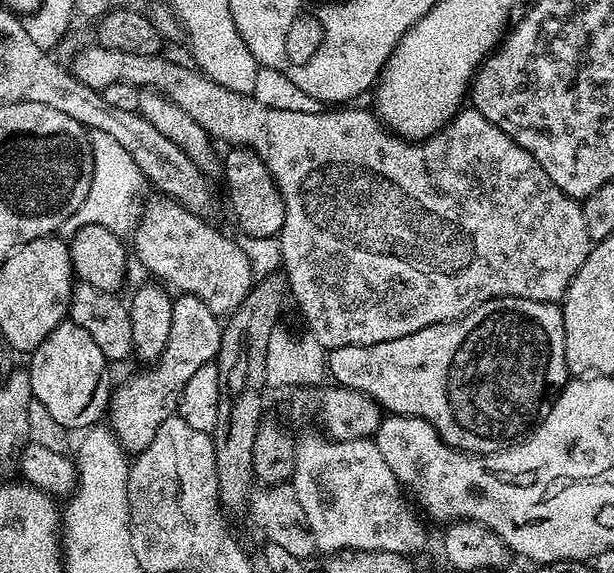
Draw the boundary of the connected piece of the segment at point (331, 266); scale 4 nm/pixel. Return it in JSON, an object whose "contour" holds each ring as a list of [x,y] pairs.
{"contour":[[[97,44],[83,45],[77,54],[73,55],[72,73],[88,88],[102,91],[108,84],[120,82],[132,84],[139,88],[155,90],[172,100],[172,104],[180,104],[196,124],[200,124],[219,143],[230,142],[234,148],[249,148],[266,162],[268,172],[273,176],[278,186],[280,196],[284,200],[284,224],[280,239],[282,241],[282,263],[289,293],[298,301],[302,309],[302,318],[306,321],[309,337],[315,338],[327,351],[341,346],[371,346],[388,340],[396,340],[400,336],[408,336],[412,332],[420,332],[420,328],[434,326],[438,322],[451,322],[464,316],[473,306],[487,302],[493,298],[523,298],[524,300],[540,300],[541,302],[561,303],[566,297],[566,289],[570,281],[580,272],[584,260],[590,254],[591,241],[588,227],[584,225],[582,203],[577,198],[569,198],[538,166],[538,162],[516,140],[509,138],[496,124],[492,124],[479,110],[463,108],[455,114],[447,126],[433,134],[430,138],[407,140],[386,129],[378,115],[366,110],[350,110],[354,108],[324,108],[320,112],[280,112],[280,108],[264,108],[249,94],[232,92],[193,65],[181,66],[170,58],[162,58],[161,53],[137,54],[127,50],[113,50]]]}

